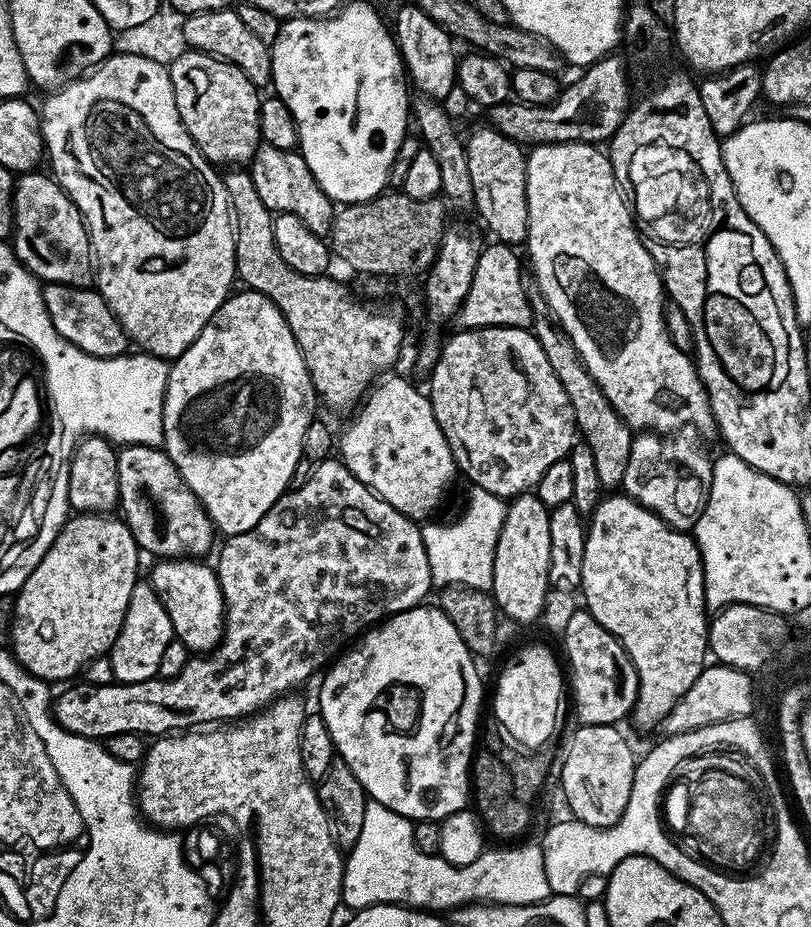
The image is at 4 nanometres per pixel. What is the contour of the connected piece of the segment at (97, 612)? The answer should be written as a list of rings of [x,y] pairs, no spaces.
[[[76,514],[72,517],[65,519],[64,524],[60,528],[60,532],[54,538],[50,551],[42,558],[42,562],[38,562],[38,566],[34,566],[30,578],[26,578],[26,582],[20,587],[19,592],[15,593],[12,606],[10,651],[12,655],[16,657],[16,661],[19,662],[31,676],[36,676],[45,682],[53,682],[52,680],[68,680],[76,671],[77,675],[81,670],[87,668],[88,664],[95,656],[103,656],[111,649],[113,642],[118,638],[120,627],[124,621],[126,606],[130,602],[130,590],[134,590],[134,586],[138,583],[136,571],[140,568],[142,552],[140,548],[137,547],[135,538],[132,536],[124,520],[116,514]]]

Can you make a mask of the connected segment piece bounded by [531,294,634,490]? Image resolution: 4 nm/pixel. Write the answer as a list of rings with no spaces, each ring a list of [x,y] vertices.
[[[539,294],[533,295],[531,302],[533,315],[531,331],[542,346],[542,354],[546,354],[550,366],[554,366],[554,374],[558,374],[558,382],[562,382],[562,390],[566,390],[566,394],[574,406],[576,426],[583,443],[588,444],[590,451],[594,454],[594,463],[598,470],[598,482],[601,489],[619,489],[626,478],[626,462],[630,459],[633,429],[629,428],[628,423],[614,410],[614,406],[610,406],[610,402],[606,398],[606,394],[602,394],[598,382],[594,382],[594,378],[590,378],[586,366],[580,360],[574,342],[560,327],[560,321],[552,313],[550,306],[544,301],[544,297]]]

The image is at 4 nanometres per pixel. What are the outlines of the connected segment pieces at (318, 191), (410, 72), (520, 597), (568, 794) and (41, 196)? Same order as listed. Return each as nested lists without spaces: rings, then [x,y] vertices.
[[[261,143],[250,162],[250,171],[254,178],[254,186],[258,189],[258,198],[266,202],[273,214],[294,214],[302,218],[302,222],[306,222],[306,226],[310,226],[314,234],[325,238],[330,236],[337,209],[334,207],[334,201],[322,190],[322,186],[318,186],[314,174],[310,174],[310,166],[306,166],[299,151],[287,152]]]
[[[410,2],[405,3],[405,8],[396,12],[396,28],[394,24],[396,47],[400,49],[400,59],[404,61],[404,70],[411,87],[421,96],[429,96],[431,100],[447,101],[452,88],[457,87],[456,66],[458,63],[457,45],[454,38],[426,10],[418,10]]]
[[[534,494],[515,497],[507,505],[502,534],[494,550],[494,574],[490,595],[497,609],[516,624],[532,624],[544,612],[550,585],[550,518],[549,509]]]
[[[580,724],[568,744],[568,753],[564,756],[564,765],[560,768],[560,788],[564,791],[564,800],[573,817],[586,826],[609,828],[622,818],[630,802],[630,790],[634,786],[634,774],[638,763],[637,753],[632,753],[628,740],[615,724]]]
[[[43,171],[23,173],[16,181],[16,189],[14,190],[14,226],[16,231],[10,237],[10,243],[15,251],[16,256],[20,259],[21,264],[41,282],[50,284],[69,284],[75,288],[87,288],[94,280],[94,257],[92,255],[92,241],[88,239],[88,227],[84,225],[84,217],[80,215],[80,211],[76,209],[76,204],[68,195],[64,193],[63,188],[56,183],[51,175],[45,174]]]

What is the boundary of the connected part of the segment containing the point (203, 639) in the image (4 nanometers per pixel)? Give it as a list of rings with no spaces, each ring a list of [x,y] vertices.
[[[165,559],[156,562],[152,568],[150,583],[158,594],[162,606],[166,606],[166,614],[170,614],[170,622],[175,639],[182,641],[192,654],[207,654],[224,639],[224,595],[215,571],[208,568],[199,559]]]

